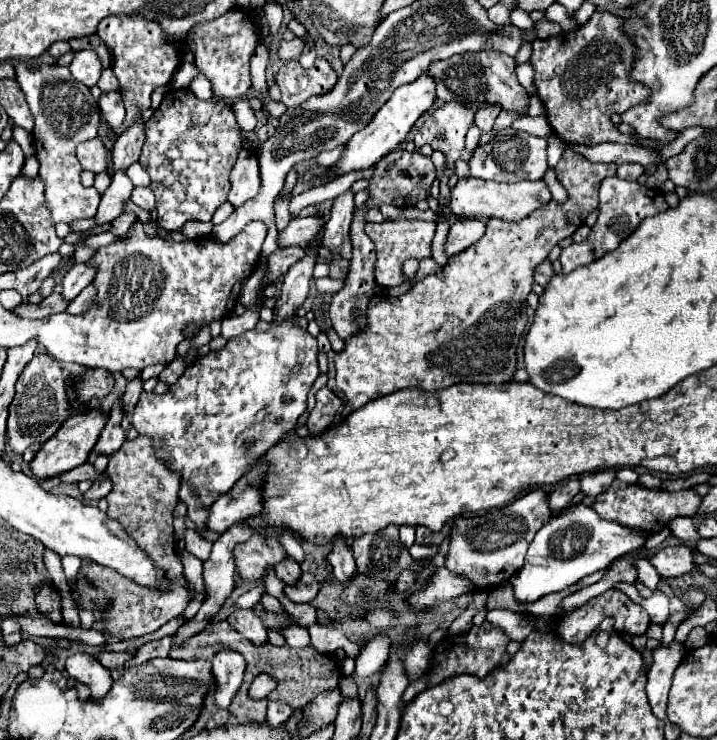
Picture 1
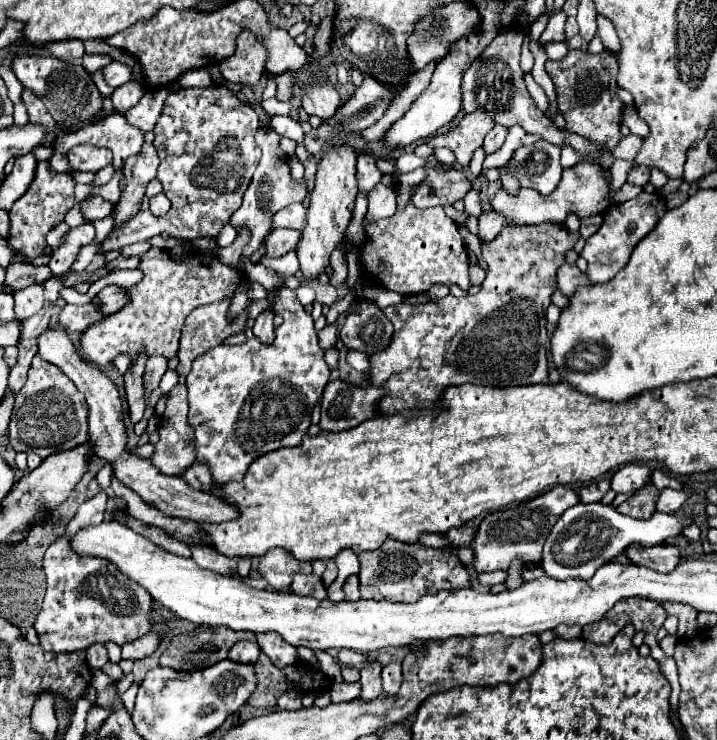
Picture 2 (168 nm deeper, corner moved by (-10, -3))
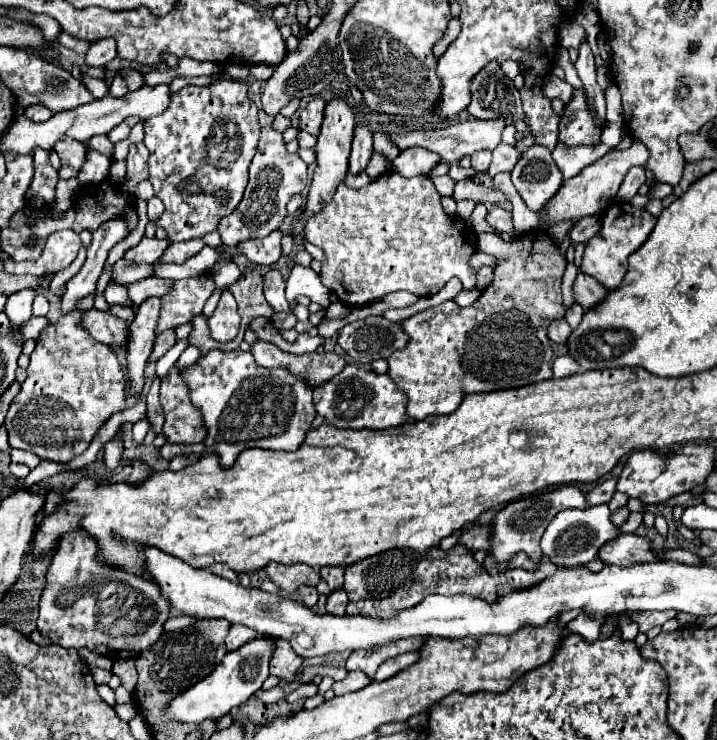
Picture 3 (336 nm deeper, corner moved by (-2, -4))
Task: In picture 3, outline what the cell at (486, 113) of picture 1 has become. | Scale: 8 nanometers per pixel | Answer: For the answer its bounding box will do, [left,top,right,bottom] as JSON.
[471,151,491,173]

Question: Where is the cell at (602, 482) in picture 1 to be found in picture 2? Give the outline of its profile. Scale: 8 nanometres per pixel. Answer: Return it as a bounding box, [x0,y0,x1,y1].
[611,464,651,494]

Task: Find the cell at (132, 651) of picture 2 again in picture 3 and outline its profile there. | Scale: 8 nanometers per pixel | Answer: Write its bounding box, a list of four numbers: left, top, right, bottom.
[165,615,195,631]

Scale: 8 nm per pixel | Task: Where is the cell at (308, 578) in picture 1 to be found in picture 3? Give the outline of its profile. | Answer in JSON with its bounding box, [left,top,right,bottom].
[321,567,345,591]

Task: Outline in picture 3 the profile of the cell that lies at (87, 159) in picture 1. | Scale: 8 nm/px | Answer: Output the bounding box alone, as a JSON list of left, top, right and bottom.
[53,139,87,169]

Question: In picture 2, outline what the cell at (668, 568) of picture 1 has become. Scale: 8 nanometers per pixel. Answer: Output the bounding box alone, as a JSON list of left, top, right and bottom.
[625,544,683,572]

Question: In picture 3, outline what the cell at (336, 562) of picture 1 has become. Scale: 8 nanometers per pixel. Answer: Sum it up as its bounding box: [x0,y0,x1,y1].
[327,589,347,615]

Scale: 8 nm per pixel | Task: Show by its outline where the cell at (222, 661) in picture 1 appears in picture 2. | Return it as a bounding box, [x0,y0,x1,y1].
[229,642,259,664]

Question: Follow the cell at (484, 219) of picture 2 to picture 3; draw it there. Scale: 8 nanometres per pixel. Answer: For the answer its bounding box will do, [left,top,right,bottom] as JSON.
[487,205,513,233]

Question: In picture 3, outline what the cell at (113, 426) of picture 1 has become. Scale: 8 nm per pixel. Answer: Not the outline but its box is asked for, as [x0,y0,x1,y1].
[127,297,159,399]

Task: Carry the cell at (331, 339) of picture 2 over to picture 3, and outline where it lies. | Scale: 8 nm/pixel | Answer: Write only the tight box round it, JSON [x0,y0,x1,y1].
[325,301,351,319]

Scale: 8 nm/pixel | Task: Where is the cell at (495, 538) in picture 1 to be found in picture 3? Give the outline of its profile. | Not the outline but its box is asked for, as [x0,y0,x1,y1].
[489,485,589,567]

